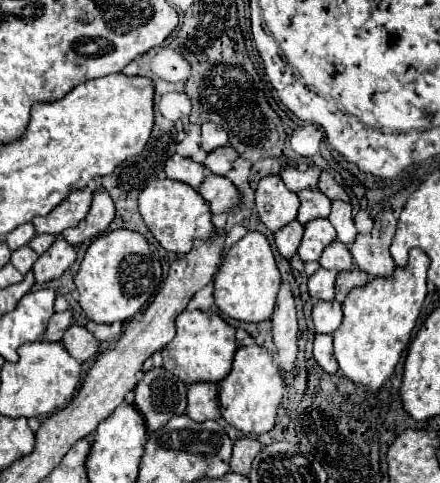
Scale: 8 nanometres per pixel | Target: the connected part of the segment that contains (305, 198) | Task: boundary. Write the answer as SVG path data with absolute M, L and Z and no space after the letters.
M319 189L299 191L297 197L301 199L301 207L299 207L299 215L297 215L297 221L301 225L305 225L307 221L313 221L313 219L329 217L331 201L327 197L323 197Z

